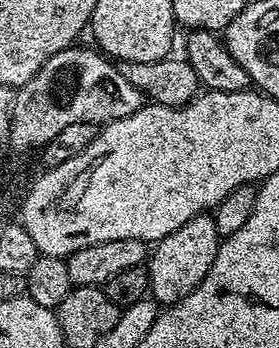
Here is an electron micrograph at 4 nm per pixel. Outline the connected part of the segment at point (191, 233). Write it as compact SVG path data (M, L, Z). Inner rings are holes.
M202 214L191 218L191 222L183 222L183 226L167 234L167 238L156 241L147 260L152 299L156 300L158 305L168 306L191 294L191 290L195 290L195 286L203 282L207 270L211 270L211 262L215 262L215 254L222 239L215 230L212 215Z

